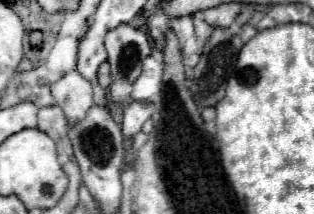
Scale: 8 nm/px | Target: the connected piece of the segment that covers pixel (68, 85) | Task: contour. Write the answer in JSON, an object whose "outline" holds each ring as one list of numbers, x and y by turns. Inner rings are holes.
{"outline":[[70,72,64,78,60,78,56,84,52,84,52,96,56,104,64,110,68,128,84,120,86,112,94,104,92,100,92,88,86,78,82,78,78,72]]}

